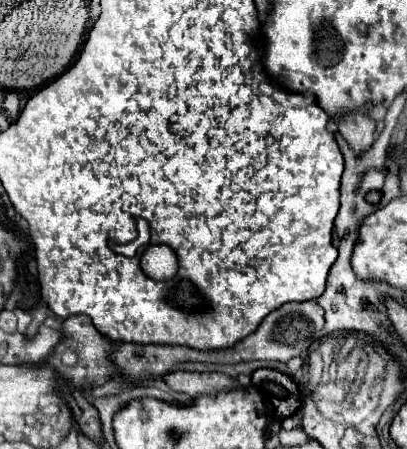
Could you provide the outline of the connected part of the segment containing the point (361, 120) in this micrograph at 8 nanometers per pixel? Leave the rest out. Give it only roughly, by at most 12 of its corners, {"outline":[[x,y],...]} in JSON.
{"outline":[[350,113],[338,133],[360,157],[374,143],[376,123],[364,113]]}

